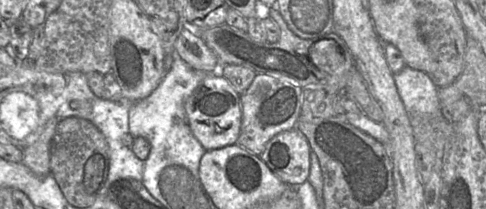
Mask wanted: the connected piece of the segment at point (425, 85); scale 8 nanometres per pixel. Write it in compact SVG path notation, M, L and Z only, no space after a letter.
M408 66L394 74L398 93L412 117L443 119L438 87L429 74Z

